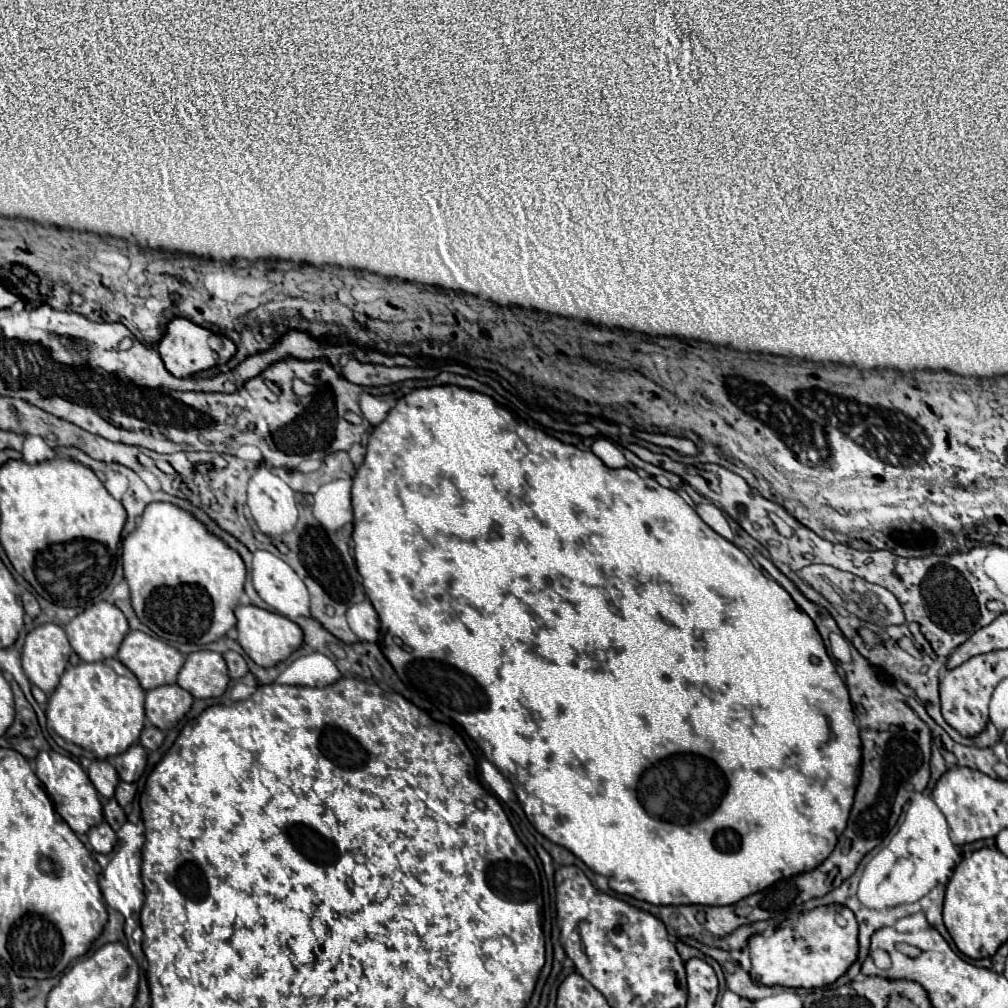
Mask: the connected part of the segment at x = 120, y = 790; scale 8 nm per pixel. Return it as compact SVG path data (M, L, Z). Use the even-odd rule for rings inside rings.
M120 783L116 787L116 801L118 801L120 807L126 807L128 803L132 803L134 795L136 795L136 785L134 783Z

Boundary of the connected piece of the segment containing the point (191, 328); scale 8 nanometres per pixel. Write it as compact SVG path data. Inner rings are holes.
M178 317L178 319L172 319L168 323L168 331L158 345L158 351L160 351L160 357L162 357L168 373L184 379L184 377L190 377L194 373L206 371L218 363L226 363L236 353L236 345L224 335L216 335L210 329L204 329L188 319Z

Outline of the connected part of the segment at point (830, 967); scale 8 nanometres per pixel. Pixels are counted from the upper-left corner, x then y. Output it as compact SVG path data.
M828 905L806 911L796 925L778 929L770 937L756 935L750 939L750 977L756 985L780 987L826 987L842 977L858 959L858 923L854 913L844 905Z

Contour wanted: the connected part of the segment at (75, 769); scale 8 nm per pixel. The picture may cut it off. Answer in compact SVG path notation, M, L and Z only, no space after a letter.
M40 751L36 757L36 775L42 781L42 785L46 787L48 795L54 803L54 809L70 825L72 831L86 833L90 827L94 827L102 821L102 805L100 805L98 793L92 787L84 769L74 759L60 755L56 751Z

